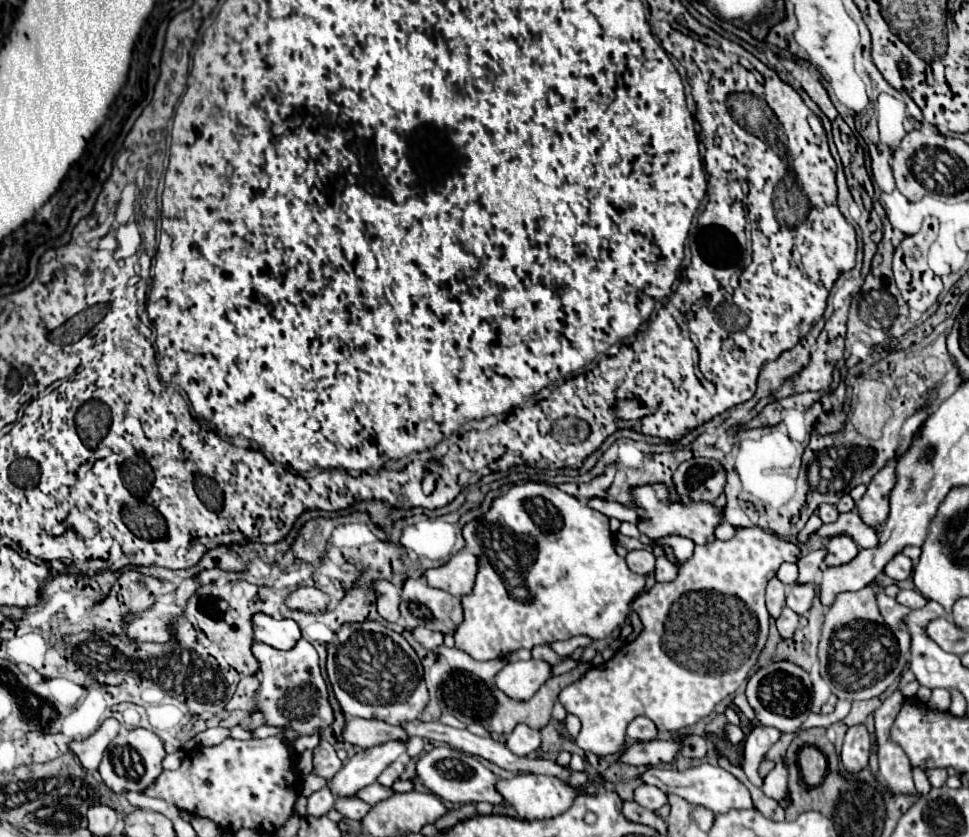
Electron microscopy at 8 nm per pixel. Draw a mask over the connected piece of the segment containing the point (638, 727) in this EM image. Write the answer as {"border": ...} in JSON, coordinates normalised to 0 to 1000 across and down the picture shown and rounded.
{"border":[[[656,855],[650,865],[648,865],[648,879],[660,886],[669,886],[675,884],[679,877],[679,872],[675,870],[675,863],[667,855]]]}

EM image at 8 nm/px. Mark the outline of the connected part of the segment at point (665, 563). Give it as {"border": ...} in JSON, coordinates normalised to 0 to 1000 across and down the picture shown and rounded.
{"border":[[[679,667],[677,669],[677,681],[675,681],[675,688],[677,688],[677,695],[691,695],[698,691],[698,676],[689,669],[689,667]]]}

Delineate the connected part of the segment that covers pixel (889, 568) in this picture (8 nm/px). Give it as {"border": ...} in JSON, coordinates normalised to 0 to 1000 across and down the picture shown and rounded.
{"border":[[[927,659],[921,669],[918,669],[918,674],[914,674],[914,679],[912,679],[912,686],[914,688],[918,688],[921,693],[935,693],[939,686],[941,686],[941,669],[937,667],[937,664],[933,664],[931,659]]]}

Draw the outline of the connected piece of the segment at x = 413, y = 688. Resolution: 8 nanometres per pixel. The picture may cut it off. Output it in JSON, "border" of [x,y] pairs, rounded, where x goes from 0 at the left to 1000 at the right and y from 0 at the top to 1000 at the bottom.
{"border":[[[380,741],[374,746],[355,746],[349,753],[347,765],[338,769],[336,803],[338,803],[338,812],[345,824],[345,832],[357,858],[361,858],[361,855],[390,858],[394,863],[411,867],[415,863],[429,860],[442,839],[442,824],[438,817],[436,793],[433,793],[429,777],[411,755],[407,755],[386,741]]]}

